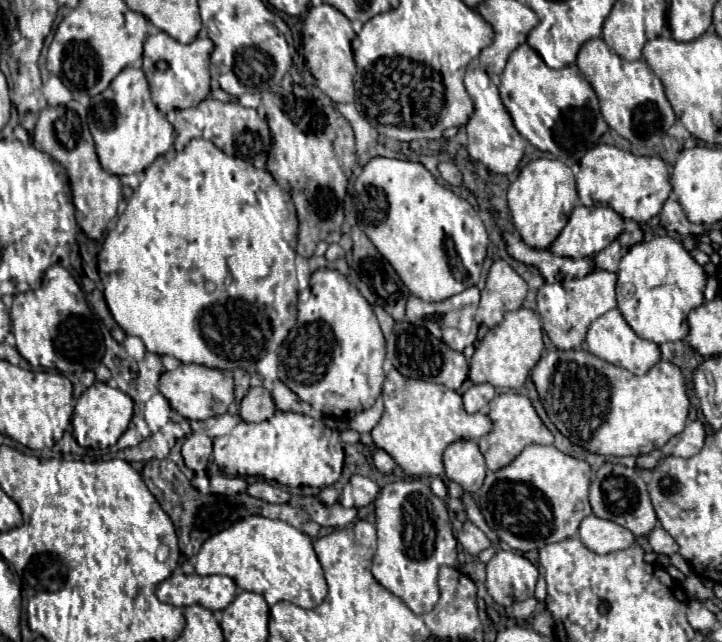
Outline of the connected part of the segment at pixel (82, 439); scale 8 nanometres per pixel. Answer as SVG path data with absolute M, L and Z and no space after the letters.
M104 382L92 384L76 402L72 426L74 426L74 438L84 448L108 448L118 442L118 438L126 432L130 420L132 420L132 408L134 402L128 394L124 394L118 388L110 388Z

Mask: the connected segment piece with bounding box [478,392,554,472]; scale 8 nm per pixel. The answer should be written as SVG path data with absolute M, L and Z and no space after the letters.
M512 392L498 394L490 404L488 416L494 422L494 430L490 434L482 436L478 440L478 446L480 446L480 452L482 452L490 472L498 472L500 468L508 466L532 442L536 442L536 444L552 444L554 442L552 432L544 426L544 422L540 420L532 402L526 396L512 394Z

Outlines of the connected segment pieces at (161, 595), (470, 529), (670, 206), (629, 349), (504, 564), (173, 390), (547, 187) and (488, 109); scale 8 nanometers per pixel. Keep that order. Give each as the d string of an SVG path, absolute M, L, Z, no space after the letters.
M172 574L158 586L156 596L160 602L178 608L200 604L216 612L224 610L236 598L236 584L228 576Z
M470 520L464 522L462 530L456 534L456 540L472 556L478 556L482 550L486 550L490 546L490 540L486 538L486 534L482 530L478 530Z
M672 196L666 200L664 208L660 210L660 224L668 230L668 232L678 232L682 236L700 236L704 234L704 226L702 224L692 224L686 214L682 212L678 200Z
M616 308L606 312L596 322L590 324L590 330L588 330L588 336L586 336L586 346L594 356L598 356L598 358L602 358L602 360L606 360L614 366L626 368L626 370L630 370L632 374L638 374L638 376L646 374L662 358L662 352L660 352L658 344L636 336L636 332L628 326L624 316Z
M498 550L486 564L486 574L488 594L504 608L534 596L538 570L518 552Z
M180 364L172 372L160 376L160 392L168 398L172 408L188 420L206 420L228 410L234 402L234 378L230 372L208 368L200 364Z
M536 158L528 162L508 188L508 204L514 228L518 230L526 246L534 250L550 248L550 244L556 240L556 236L568 222L568 216L576 202L578 194L574 174L564 162L556 158Z
M474 60L468 66L464 84L466 84L466 90L468 90L470 98L472 98L472 102L474 102L474 114L472 114L472 118L466 124L470 156L474 160L482 162L490 172L512 174L518 168L518 164L520 164L520 160L524 156L524 148L526 148L528 142L516 132L516 128L512 124L512 118L510 118L508 110L504 108L504 104L500 100L496 84L488 78L486 70L480 68L478 60Z

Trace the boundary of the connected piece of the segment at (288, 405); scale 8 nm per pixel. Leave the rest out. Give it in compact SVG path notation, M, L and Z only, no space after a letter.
M276 380L272 386L272 398L274 398L274 404L278 410L292 410L292 412L302 410L304 414L310 412L310 406L300 402L300 398L290 388L286 388L280 380Z

